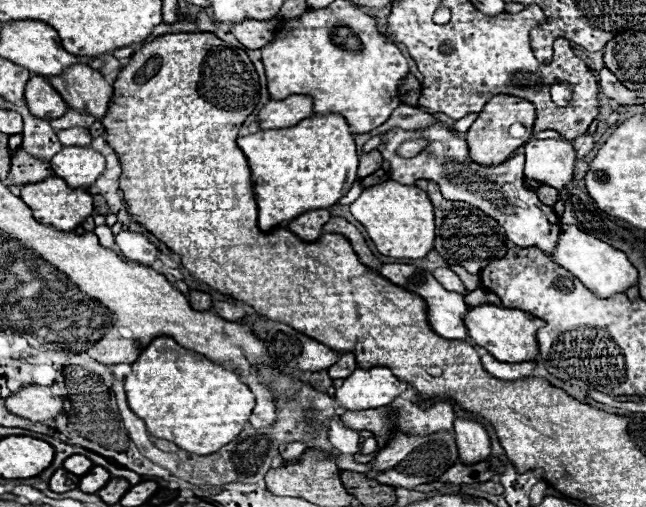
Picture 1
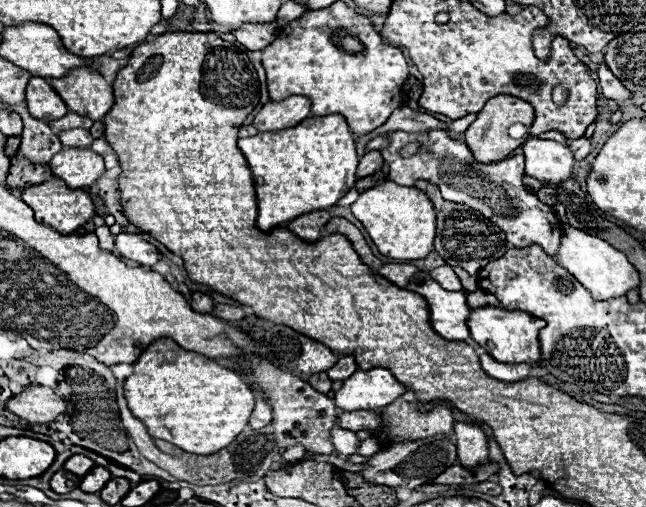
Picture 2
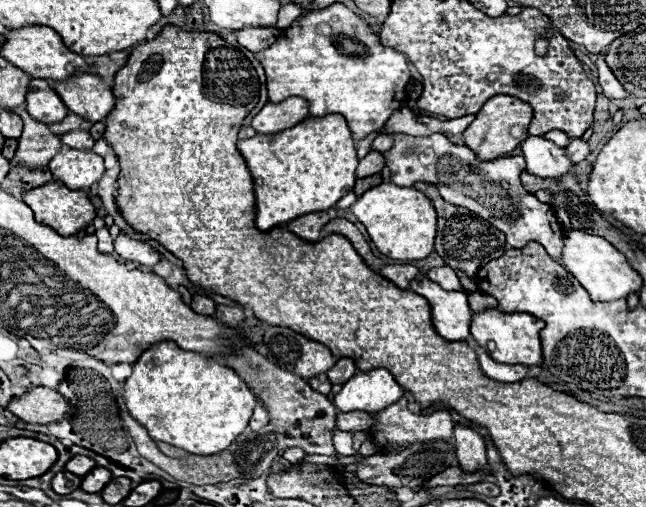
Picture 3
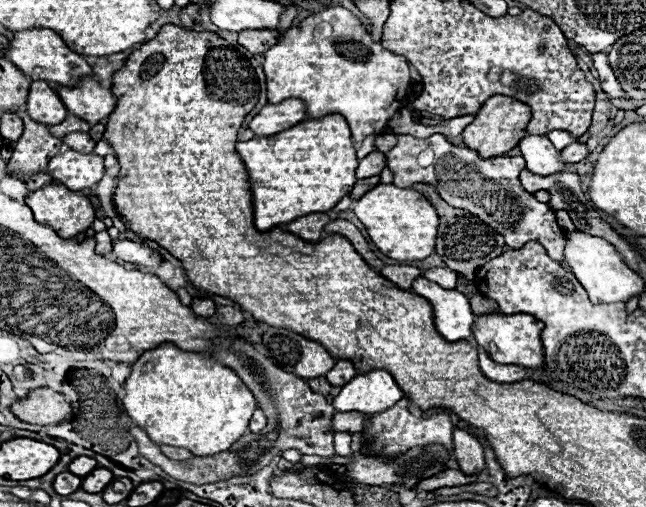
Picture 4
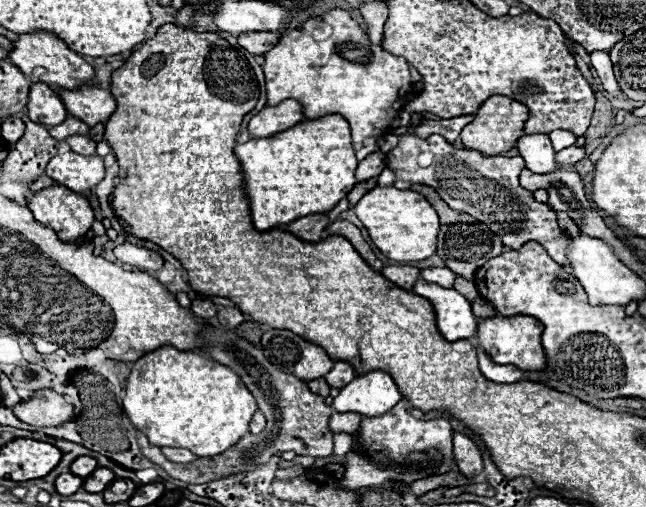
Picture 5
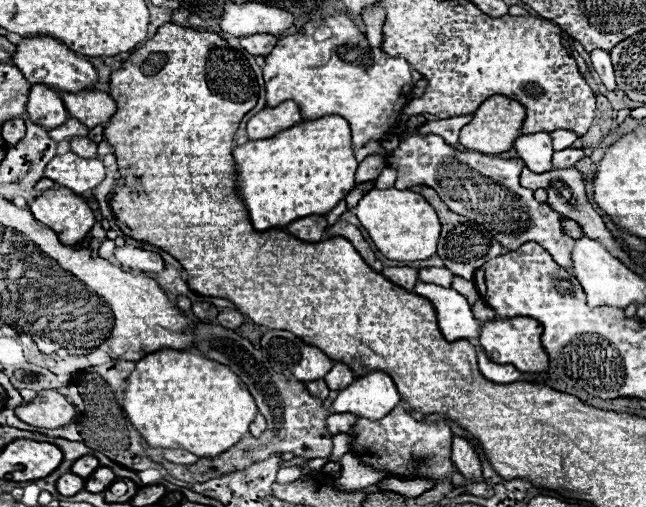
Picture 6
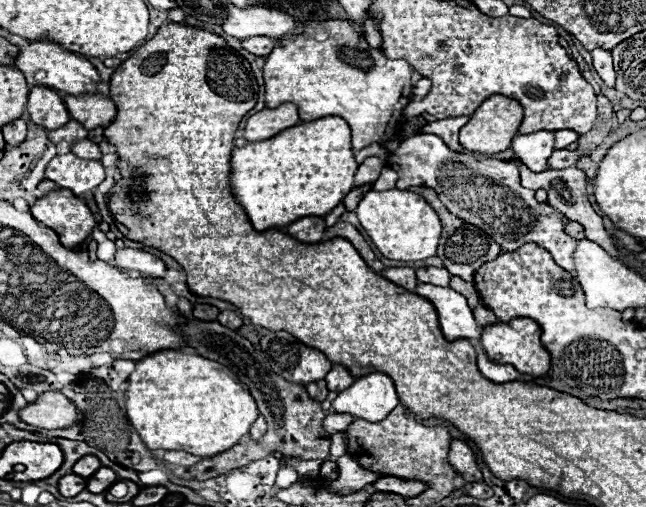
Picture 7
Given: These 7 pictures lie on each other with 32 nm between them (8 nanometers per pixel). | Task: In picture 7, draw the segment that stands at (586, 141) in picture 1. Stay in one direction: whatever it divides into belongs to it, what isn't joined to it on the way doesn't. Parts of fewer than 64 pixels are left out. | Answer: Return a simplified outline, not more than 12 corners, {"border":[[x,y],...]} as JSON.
{"border":[[554,150],[554,170],[574,166],[582,154],[578,150]]}

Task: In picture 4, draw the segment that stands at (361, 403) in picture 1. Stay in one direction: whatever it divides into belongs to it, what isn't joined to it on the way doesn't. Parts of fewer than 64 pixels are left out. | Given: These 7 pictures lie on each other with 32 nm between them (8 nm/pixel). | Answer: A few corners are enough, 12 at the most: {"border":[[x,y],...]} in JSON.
{"border":[[390,372],[356,374],[332,404],[374,416],[404,392]]}

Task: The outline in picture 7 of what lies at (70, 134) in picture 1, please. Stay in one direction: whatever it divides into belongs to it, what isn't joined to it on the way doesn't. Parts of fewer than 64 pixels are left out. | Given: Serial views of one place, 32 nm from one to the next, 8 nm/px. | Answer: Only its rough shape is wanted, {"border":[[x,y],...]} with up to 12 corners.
{"border":[[86,140],[74,142],[72,152],[86,160],[100,160],[98,144]]}

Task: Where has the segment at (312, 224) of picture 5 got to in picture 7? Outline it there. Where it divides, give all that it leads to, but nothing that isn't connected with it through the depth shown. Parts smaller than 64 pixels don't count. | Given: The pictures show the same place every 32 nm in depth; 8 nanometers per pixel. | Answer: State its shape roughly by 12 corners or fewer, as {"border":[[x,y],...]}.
{"border":[[322,216],[292,222],[286,232],[306,244],[320,242],[326,230]]}

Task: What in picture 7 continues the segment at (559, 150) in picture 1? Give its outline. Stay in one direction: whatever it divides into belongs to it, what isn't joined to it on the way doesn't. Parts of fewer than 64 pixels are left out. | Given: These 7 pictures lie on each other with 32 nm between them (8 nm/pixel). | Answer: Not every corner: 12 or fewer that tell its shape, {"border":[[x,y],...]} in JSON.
{"border":[[554,132],[518,134],[512,150],[532,172],[548,170]]}

